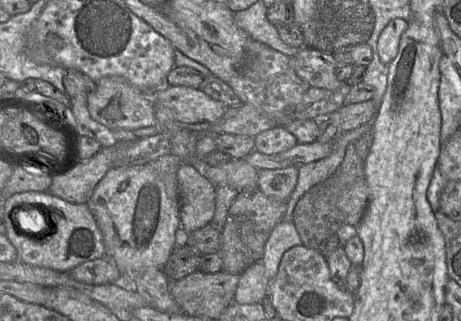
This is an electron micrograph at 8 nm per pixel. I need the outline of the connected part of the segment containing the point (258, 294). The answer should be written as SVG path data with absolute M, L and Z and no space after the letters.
M262 262L252 264L239 275L235 302L238 304L261 302L269 293L269 284L270 279Z

